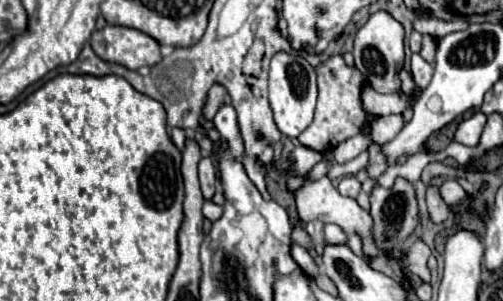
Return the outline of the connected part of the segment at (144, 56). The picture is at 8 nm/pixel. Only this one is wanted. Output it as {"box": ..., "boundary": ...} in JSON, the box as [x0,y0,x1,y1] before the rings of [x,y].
{"box":[91,24,161,70],"boundary":[[[107,24],[103,30],[95,30],[91,34],[91,48],[101,60],[121,64],[129,70],[161,62],[157,40],[135,28]]]}

